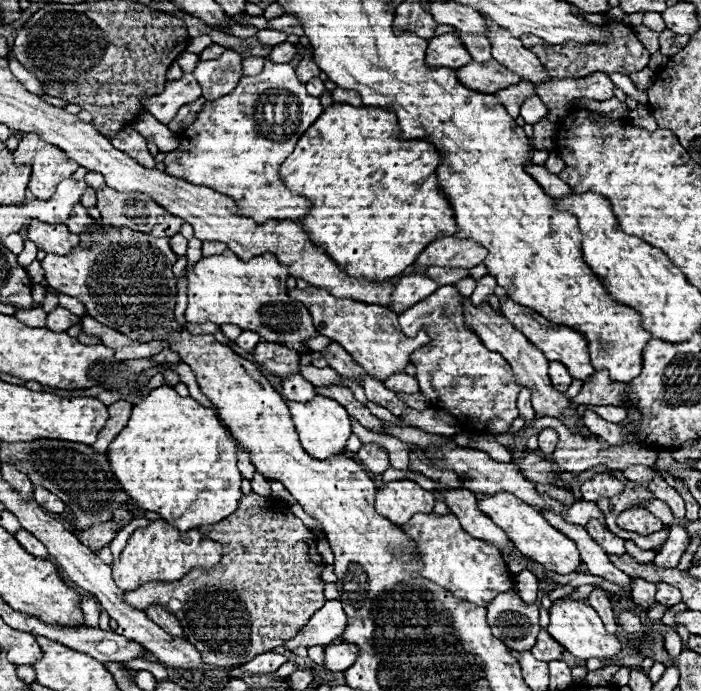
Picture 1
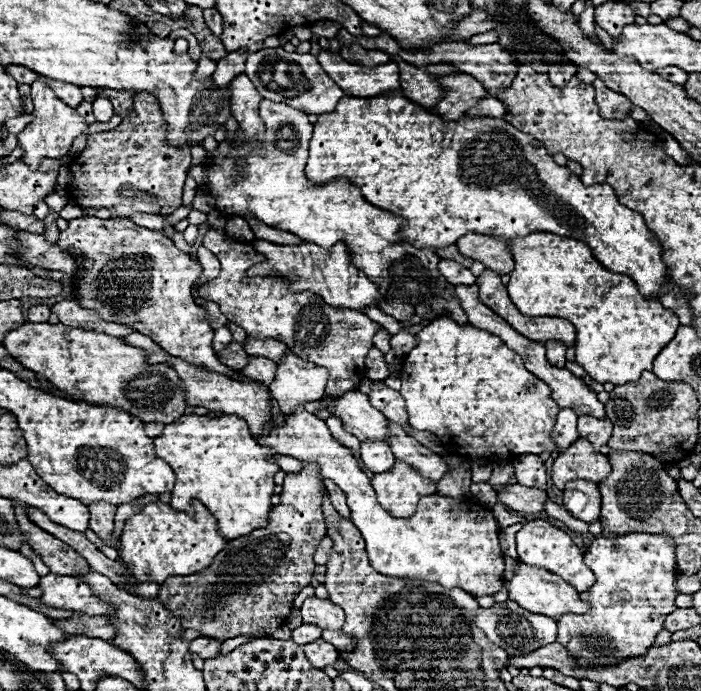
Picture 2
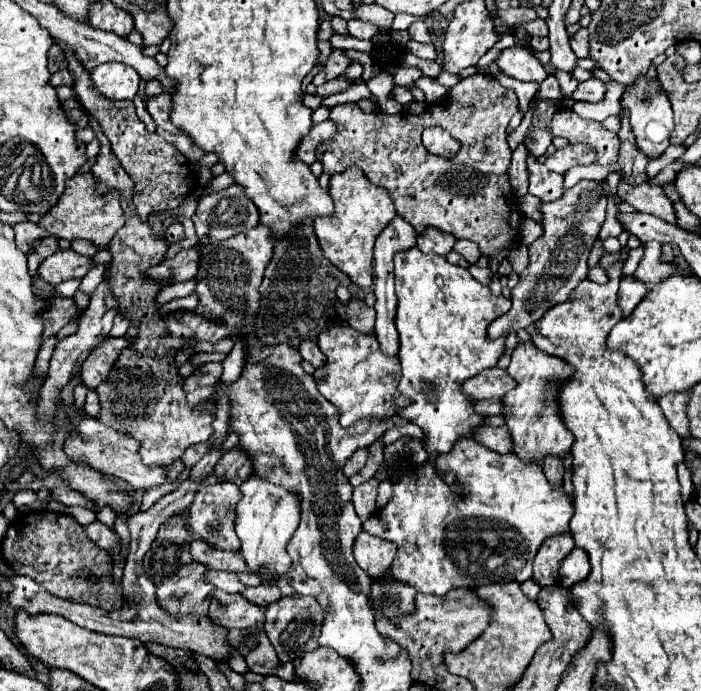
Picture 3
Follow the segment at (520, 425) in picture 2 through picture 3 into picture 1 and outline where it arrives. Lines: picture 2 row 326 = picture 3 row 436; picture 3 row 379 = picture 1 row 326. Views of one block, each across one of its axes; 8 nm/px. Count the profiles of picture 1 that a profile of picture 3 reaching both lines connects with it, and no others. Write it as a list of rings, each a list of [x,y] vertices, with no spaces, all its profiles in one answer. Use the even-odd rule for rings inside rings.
[[[440,286],[436,292],[400,314],[400,326],[406,336],[416,336],[418,330],[426,330],[430,344],[415,350],[410,362],[416,368],[420,392],[436,408],[444,408],[464,424],[478,432],[504,432],[516,418],[516,400],[520,386],[514,382],[510,364],[498,354],[490,352],[482,340],[466,326],[462,294],[454,286]]]

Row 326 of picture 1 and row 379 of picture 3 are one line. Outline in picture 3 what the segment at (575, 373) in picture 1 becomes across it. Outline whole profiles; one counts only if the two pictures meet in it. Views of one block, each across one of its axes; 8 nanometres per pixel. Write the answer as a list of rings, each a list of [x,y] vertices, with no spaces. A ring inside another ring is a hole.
[[[520,342],[510,356],[508,372],[518,382],[514,390],[504,396],[504,416],[514,440],[514,452],[520,460],[538,460],[542,462],[544,456],[552,454],[564,458],[570,452],[574,442],[572,432],[568,432],[560,408],[558,408],[558,390],[562,382],[572,378],[574,368],[560,358],[540,352],[532,342]]]

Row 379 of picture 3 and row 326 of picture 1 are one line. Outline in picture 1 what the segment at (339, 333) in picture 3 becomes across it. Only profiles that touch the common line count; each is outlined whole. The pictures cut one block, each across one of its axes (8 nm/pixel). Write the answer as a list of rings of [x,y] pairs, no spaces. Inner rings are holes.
[[[308,286],[306,290],[294,288],[288,294],[290,298],[300,300],[308,308],[314,326],[320,334],[344,346],[344,350],[364,368],[364,372],[380,382],[384,382],[392,374],[404,372],[410,364],[410,354],[430,342],[424,332],[420,332],[416,338],[404,336],[398,324],[398,314],[384,306],[354,302],[348,298],[334,298],[330,292],[314,286]]]

